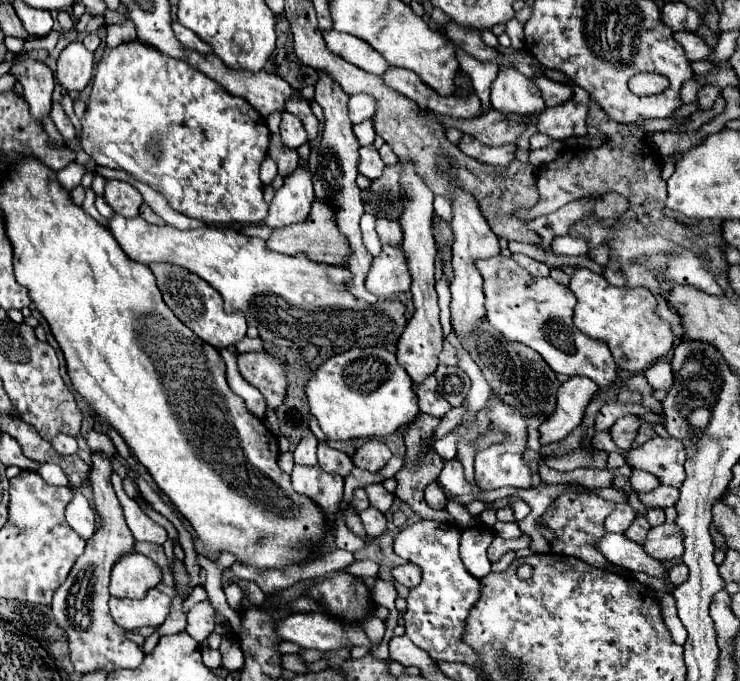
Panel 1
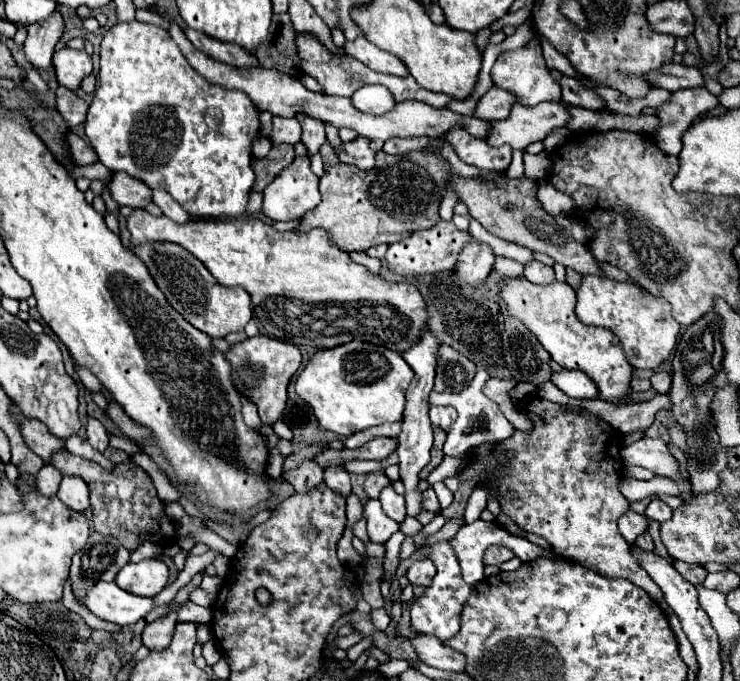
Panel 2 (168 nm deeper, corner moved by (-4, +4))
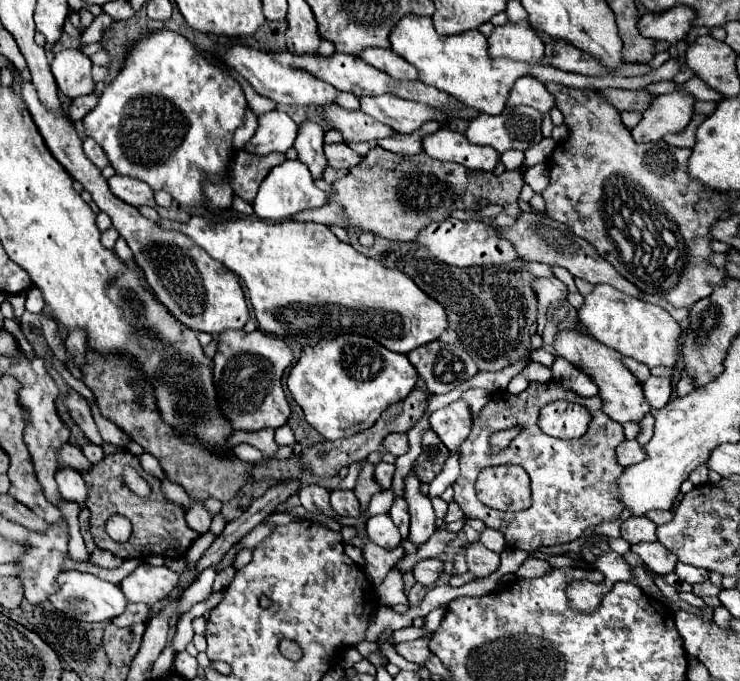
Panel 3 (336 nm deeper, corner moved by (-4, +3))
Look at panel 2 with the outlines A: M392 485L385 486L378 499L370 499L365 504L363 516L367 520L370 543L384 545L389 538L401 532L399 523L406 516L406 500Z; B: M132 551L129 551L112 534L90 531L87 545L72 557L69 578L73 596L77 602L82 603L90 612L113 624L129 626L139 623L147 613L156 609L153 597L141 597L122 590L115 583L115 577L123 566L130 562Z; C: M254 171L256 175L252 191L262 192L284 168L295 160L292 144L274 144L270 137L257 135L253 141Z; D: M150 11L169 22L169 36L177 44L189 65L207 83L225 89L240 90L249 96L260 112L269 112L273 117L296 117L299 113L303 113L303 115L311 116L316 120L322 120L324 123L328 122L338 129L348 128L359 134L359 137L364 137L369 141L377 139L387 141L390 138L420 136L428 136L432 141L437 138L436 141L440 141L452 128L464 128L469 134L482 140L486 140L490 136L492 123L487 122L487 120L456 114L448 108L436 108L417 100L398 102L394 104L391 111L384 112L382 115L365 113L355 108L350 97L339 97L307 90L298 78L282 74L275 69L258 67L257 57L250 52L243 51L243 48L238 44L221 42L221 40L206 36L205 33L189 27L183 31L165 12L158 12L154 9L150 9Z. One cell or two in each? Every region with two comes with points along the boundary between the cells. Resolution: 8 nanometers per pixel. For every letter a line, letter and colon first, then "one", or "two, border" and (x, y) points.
A: two, border (378, 498), (382, 509), (398, 523)
B: two, border (114, 581), (107, 582), (102, 580), (95, 583), (85, 593), (83, 603)
C: two, border (273, 143), (265, 157), (254, 159)
D: two, border (184, 31), (184, 35), (200, 51), (218, 61), (236, 67), (257, 67)

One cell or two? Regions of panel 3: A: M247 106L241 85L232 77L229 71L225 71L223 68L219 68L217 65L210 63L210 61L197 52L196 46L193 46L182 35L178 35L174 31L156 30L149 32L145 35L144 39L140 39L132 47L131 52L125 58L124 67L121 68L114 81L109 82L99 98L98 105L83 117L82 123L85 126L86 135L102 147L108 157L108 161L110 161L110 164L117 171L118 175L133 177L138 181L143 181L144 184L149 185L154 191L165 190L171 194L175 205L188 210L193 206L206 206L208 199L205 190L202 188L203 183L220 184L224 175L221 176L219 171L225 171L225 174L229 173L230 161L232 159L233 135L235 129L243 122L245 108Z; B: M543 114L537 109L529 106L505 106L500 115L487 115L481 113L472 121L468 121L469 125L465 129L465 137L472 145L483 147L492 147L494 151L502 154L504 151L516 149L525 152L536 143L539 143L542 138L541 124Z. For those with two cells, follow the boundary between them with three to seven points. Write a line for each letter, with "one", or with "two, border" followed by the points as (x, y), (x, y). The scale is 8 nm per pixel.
A: one
B: one

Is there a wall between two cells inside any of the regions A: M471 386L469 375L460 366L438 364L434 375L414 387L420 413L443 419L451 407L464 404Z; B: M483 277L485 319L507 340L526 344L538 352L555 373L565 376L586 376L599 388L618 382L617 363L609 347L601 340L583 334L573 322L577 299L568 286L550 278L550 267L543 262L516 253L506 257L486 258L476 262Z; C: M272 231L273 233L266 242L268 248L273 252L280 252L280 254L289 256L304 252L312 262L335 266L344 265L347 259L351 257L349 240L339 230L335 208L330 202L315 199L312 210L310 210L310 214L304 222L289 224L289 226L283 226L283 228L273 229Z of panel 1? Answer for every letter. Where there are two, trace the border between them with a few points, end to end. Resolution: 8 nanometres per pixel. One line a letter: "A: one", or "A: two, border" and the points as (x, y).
A: two, border (434, 375), (436, 391), (451, 406)
B: two, border (512, 256), (512, 259), (534, 278), (549, 277)
C: one

